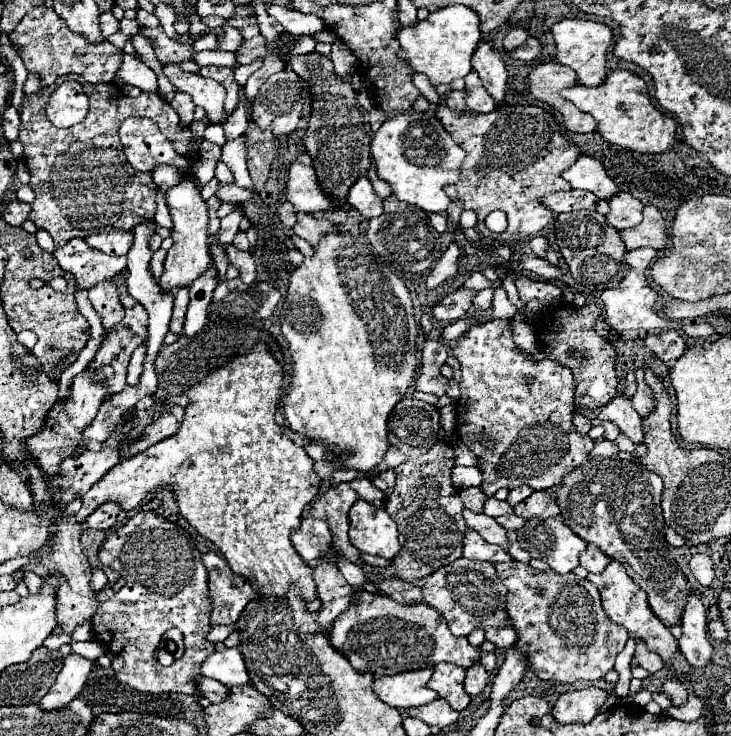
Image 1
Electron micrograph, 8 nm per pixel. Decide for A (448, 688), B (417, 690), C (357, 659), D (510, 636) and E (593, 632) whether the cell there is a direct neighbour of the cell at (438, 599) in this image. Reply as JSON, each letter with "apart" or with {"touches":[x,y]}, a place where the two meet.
{"A":"apart","B":"apart","C":{"touches":[445,620]},"D":{"touches":[498,627]},"E":{"touches":[505,595]}}

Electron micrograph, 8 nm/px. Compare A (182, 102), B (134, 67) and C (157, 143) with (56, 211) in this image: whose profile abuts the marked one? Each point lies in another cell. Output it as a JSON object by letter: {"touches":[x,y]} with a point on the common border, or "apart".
{"A":{"touches":[177,115]},"B":{"touches":[150,92]},"C":{"touches":[159,131]}}

